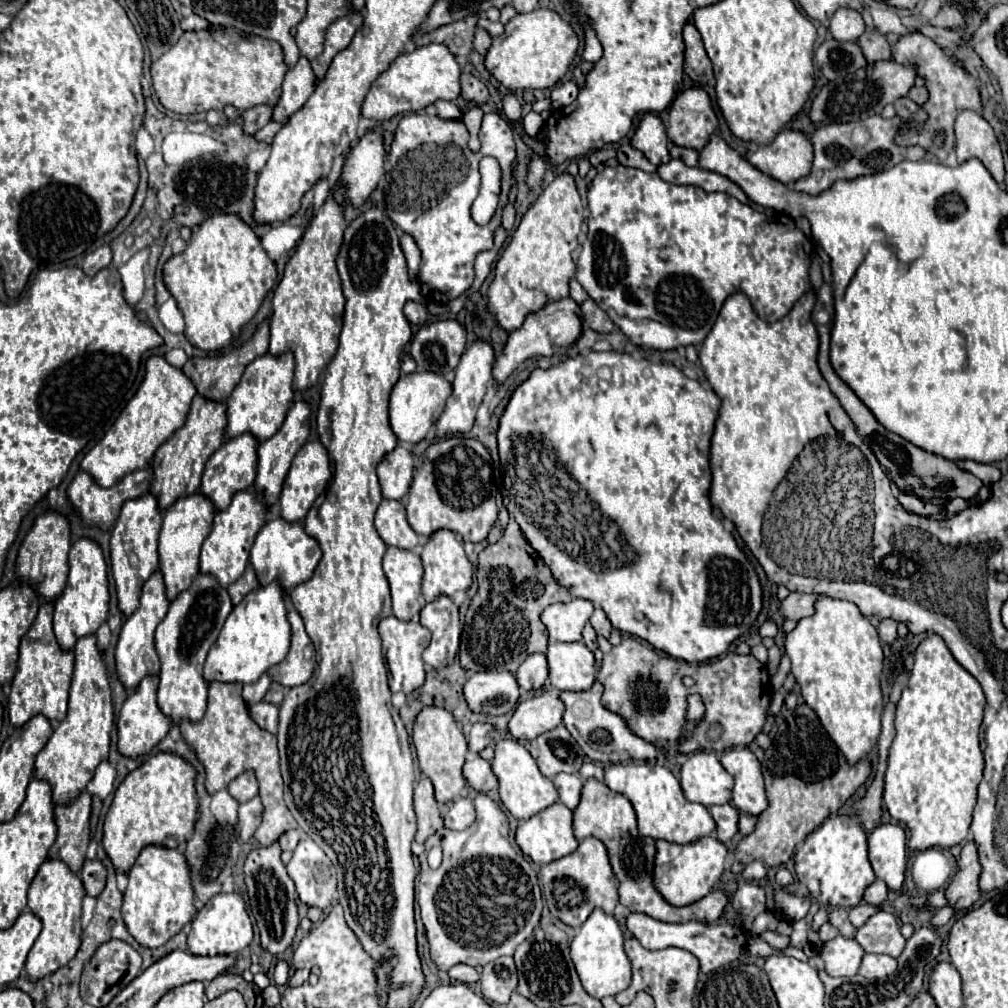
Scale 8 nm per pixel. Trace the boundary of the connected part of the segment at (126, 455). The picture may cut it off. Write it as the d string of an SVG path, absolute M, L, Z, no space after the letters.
M151 356L147 360L145 380L139 386L137 394L123 408L103 440L99 440L91 452L85 454L81 460L81 470L87 472L101 488L111 488L123 476L145 468L151 462L155 450L183 426L195 394L195 384L179 368L169 366L163 356Z

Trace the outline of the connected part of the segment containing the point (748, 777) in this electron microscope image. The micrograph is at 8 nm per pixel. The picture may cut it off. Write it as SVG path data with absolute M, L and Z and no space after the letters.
M749 748L725 750L721 764L735 778L731 804L747 814L761 814L767 808L767 798L763 790L761 764L755 754Z

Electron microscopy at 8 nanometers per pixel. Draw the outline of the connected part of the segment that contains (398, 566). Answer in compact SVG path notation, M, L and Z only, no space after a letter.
M389 546L383 556L383 572L391 588L393 614L399 620L411 620L425 604L421 598L421 558L411 550Z

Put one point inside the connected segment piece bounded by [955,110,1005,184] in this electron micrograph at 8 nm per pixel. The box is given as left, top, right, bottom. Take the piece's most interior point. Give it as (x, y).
(975, 138)

